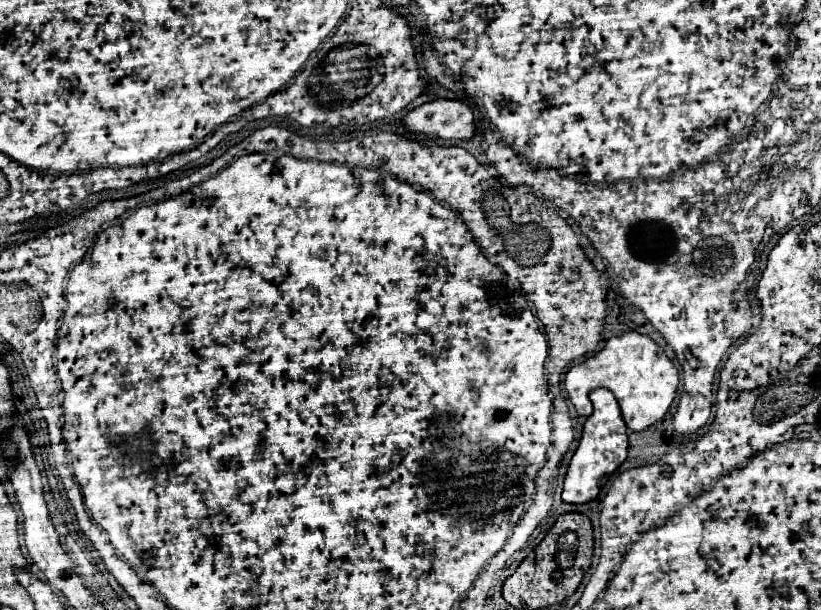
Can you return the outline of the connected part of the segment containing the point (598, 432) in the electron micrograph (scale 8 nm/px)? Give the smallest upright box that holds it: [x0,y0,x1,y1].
[563,389,627,503]

